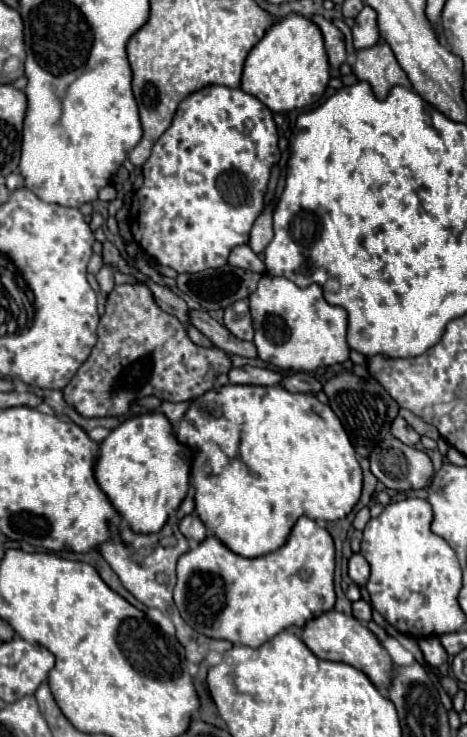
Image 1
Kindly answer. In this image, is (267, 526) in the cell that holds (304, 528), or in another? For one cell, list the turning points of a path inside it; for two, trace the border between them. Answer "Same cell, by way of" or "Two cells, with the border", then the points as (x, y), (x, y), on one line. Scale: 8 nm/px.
Two cells, with the border (267, 554), (276, 551), (287, 542), (295, 523), (301, 517), (307, 516), (323, 524)

